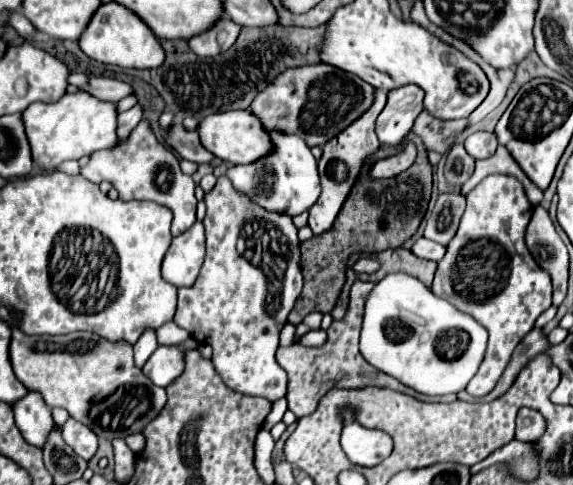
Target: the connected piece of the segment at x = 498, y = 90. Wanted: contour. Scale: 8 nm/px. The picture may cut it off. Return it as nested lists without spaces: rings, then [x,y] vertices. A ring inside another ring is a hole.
[[[481,63],[479,67],[485,71],[485,75],[487,75],[487,79],[489,79],[489,83],[491,83],[491,89],[489,89],[487,97],[483,99],[483,103],[467,117],[467,119],[469,119],[469,125],[481,121],[487,113],[491,113],[491,111],[503,101],[503,97],[505,97],[505,93],[507,93],[507,87],[509,87],[509,83],[513,81],[513,75],[515,75],[515,67],[503,69],[503,71],[491,69],[487,63]]]

